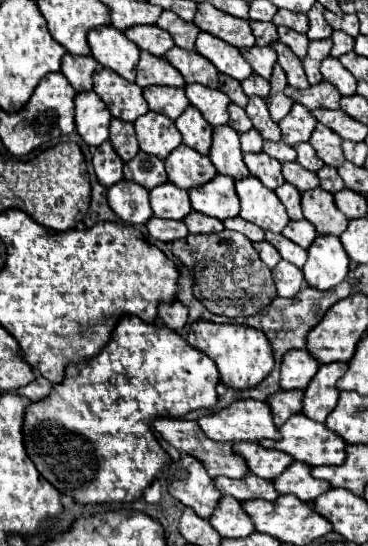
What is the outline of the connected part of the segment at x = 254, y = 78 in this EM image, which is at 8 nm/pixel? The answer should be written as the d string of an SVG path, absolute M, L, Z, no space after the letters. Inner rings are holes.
M251 74L247 80L241 82L241 86L243 86L247 96L261 96L261 98L265 98L269 94L269 82L265 78L257 76L257 74Z

